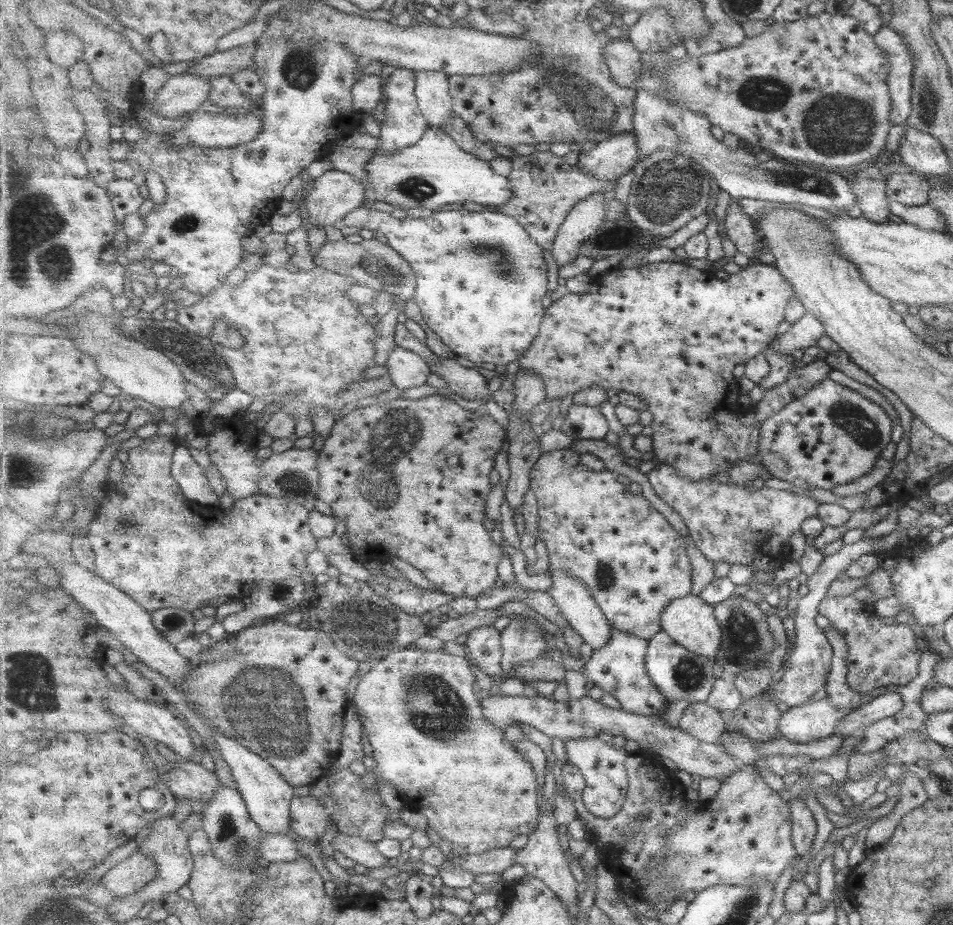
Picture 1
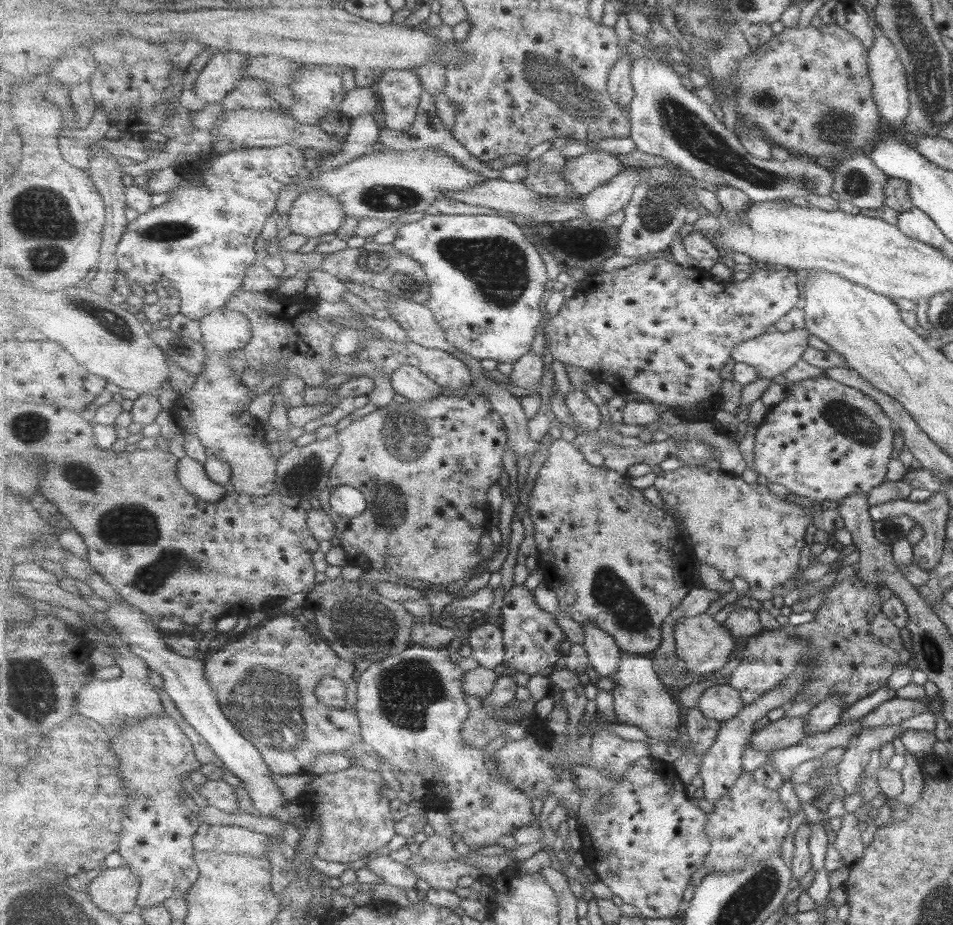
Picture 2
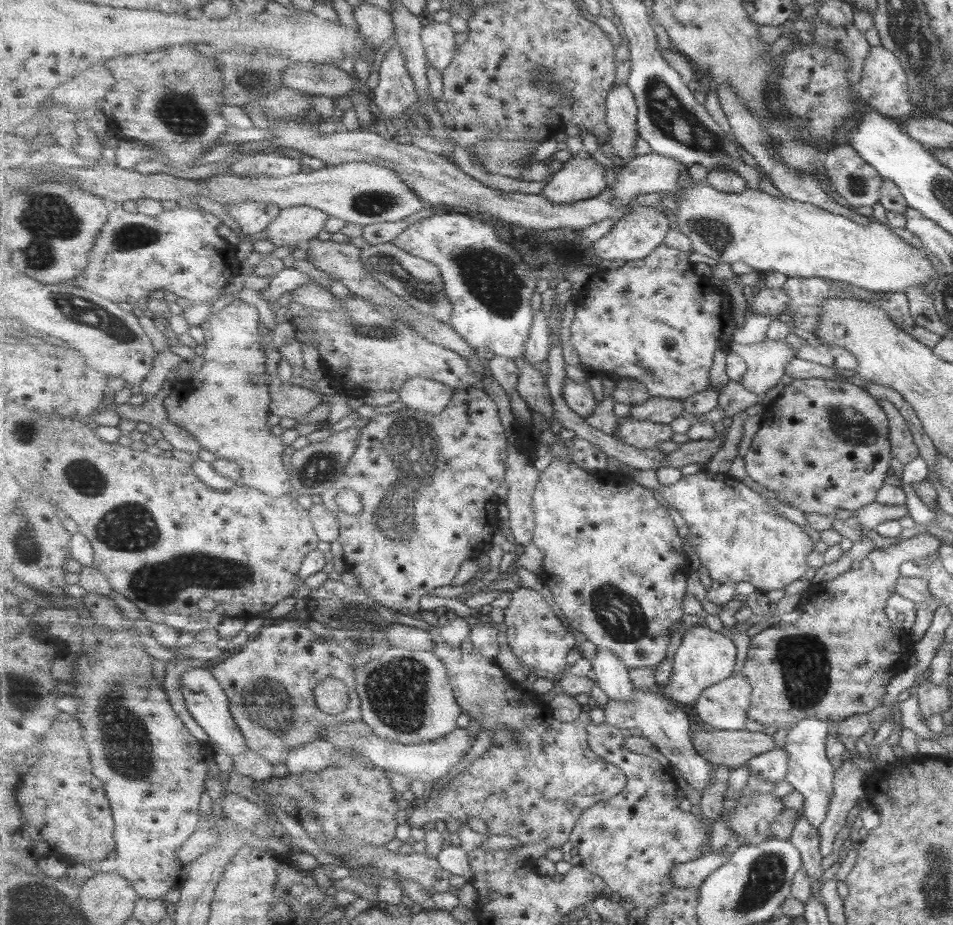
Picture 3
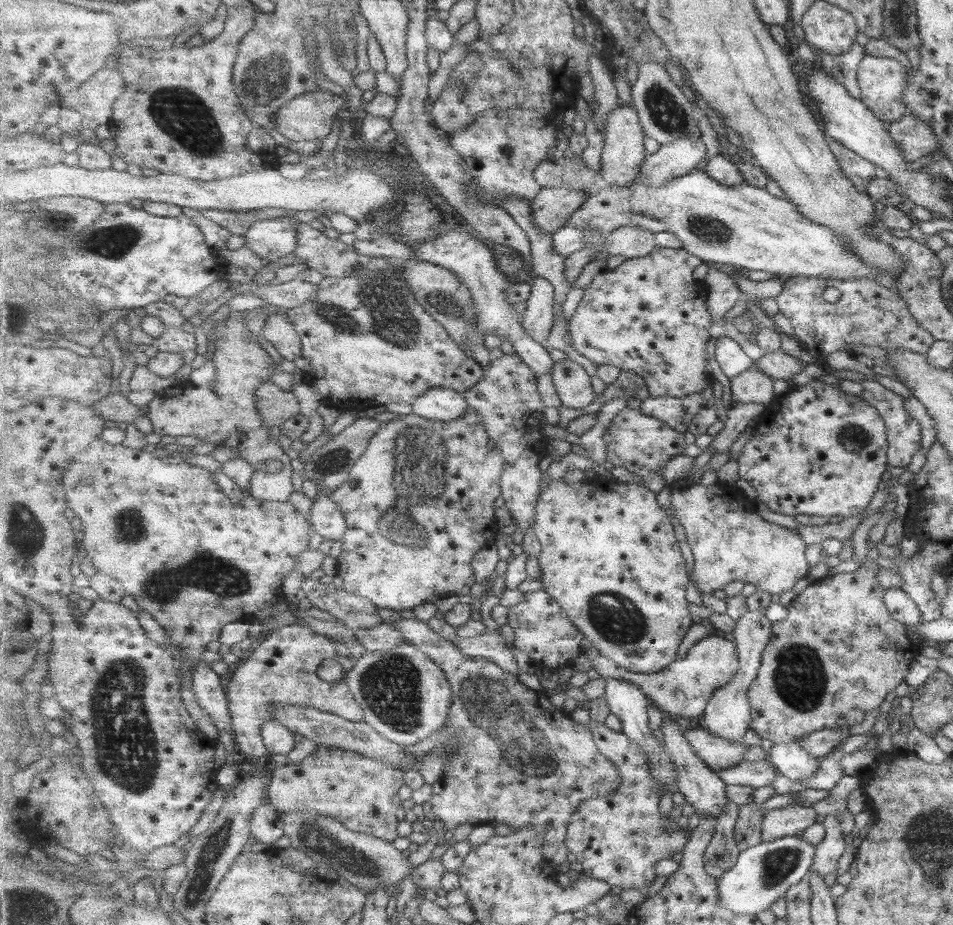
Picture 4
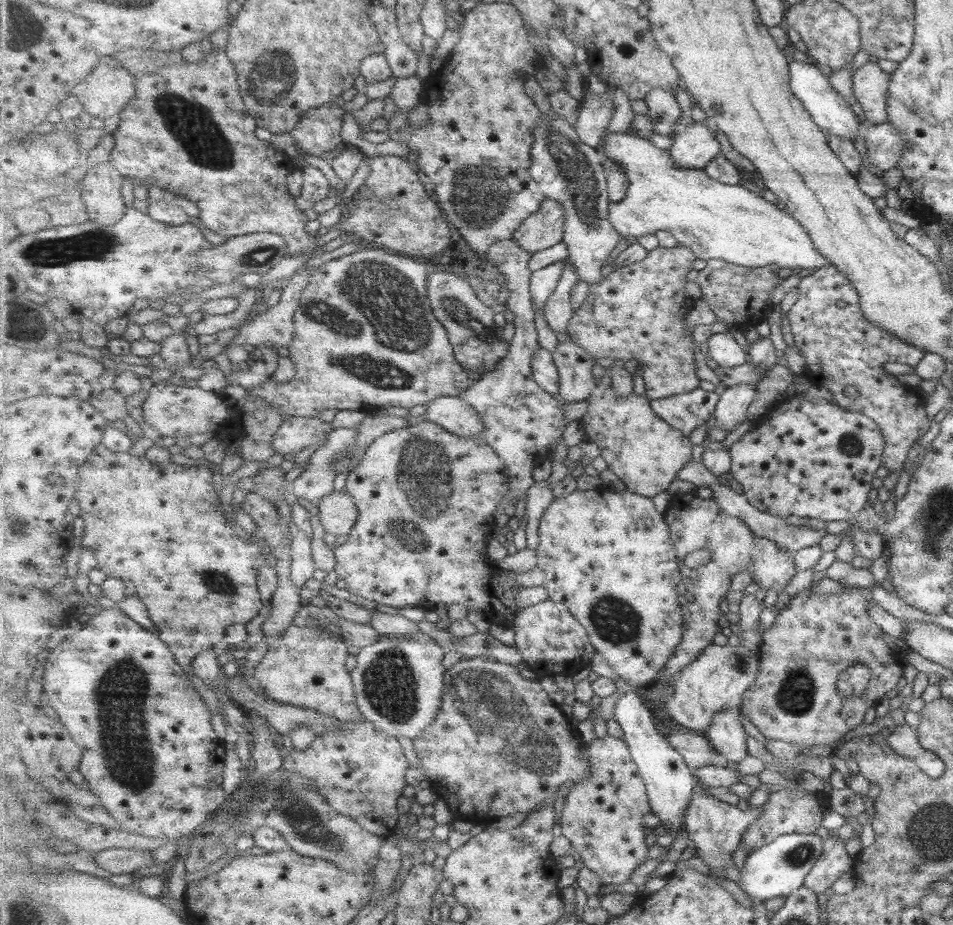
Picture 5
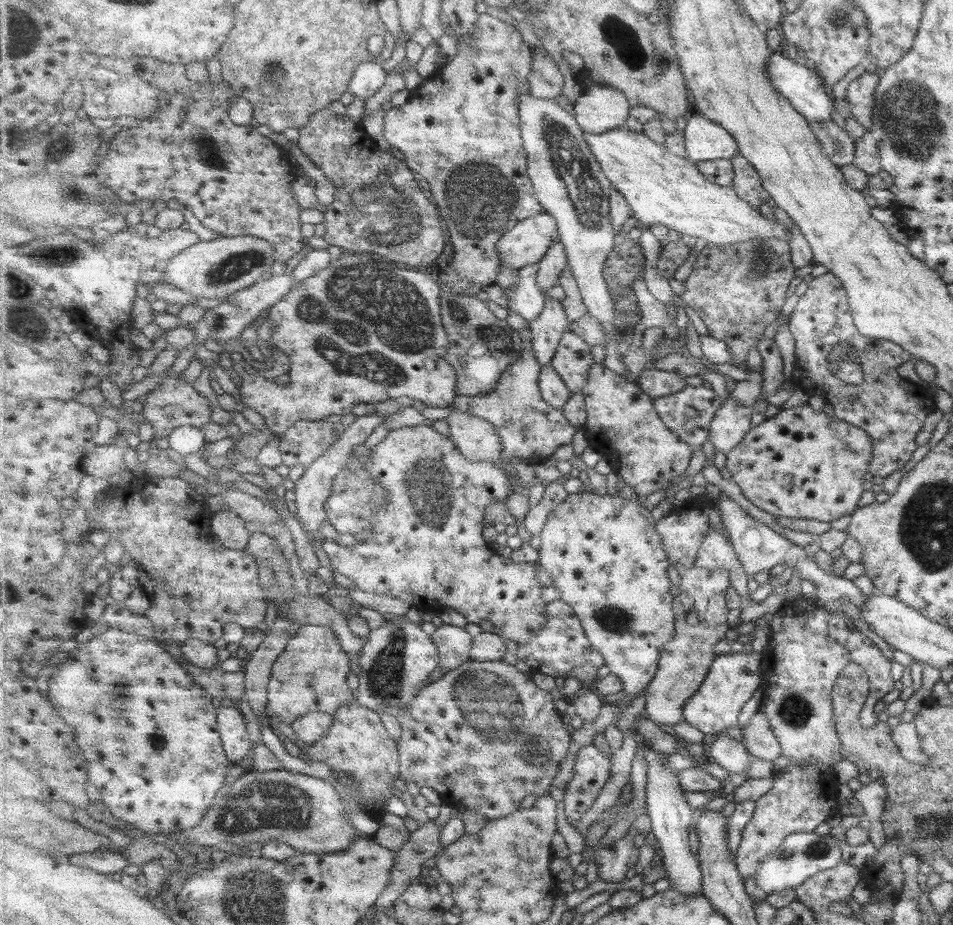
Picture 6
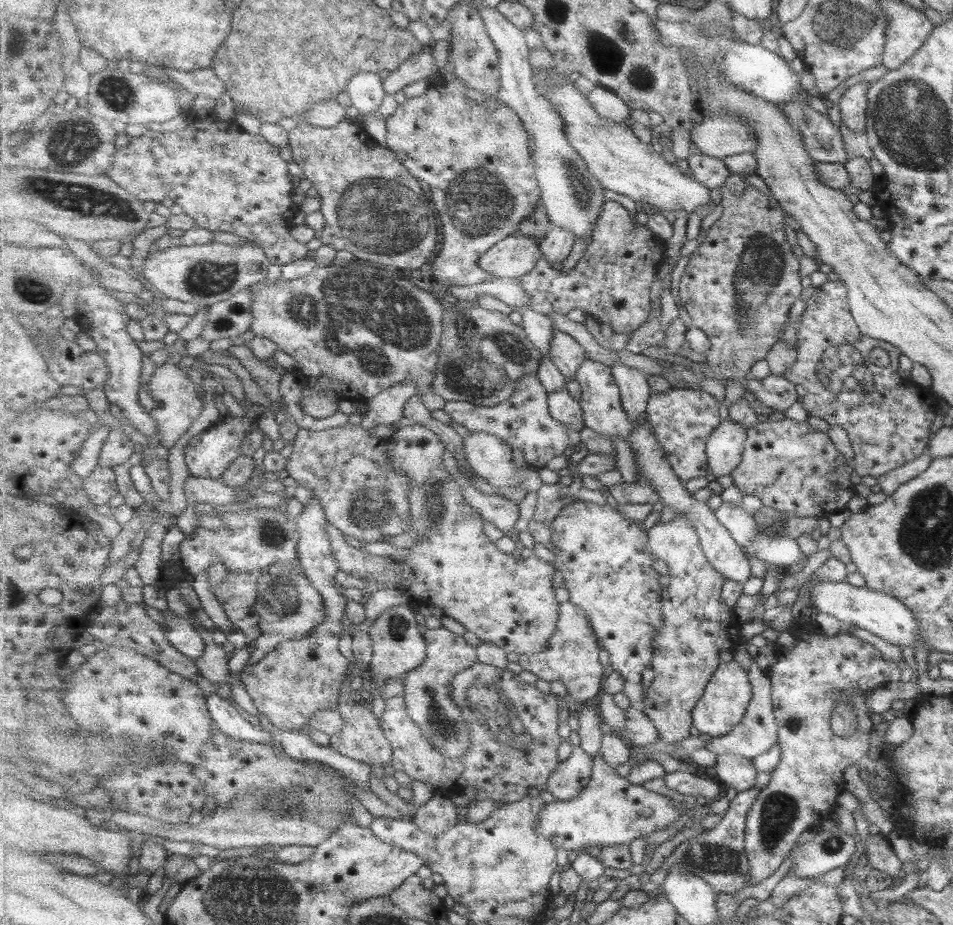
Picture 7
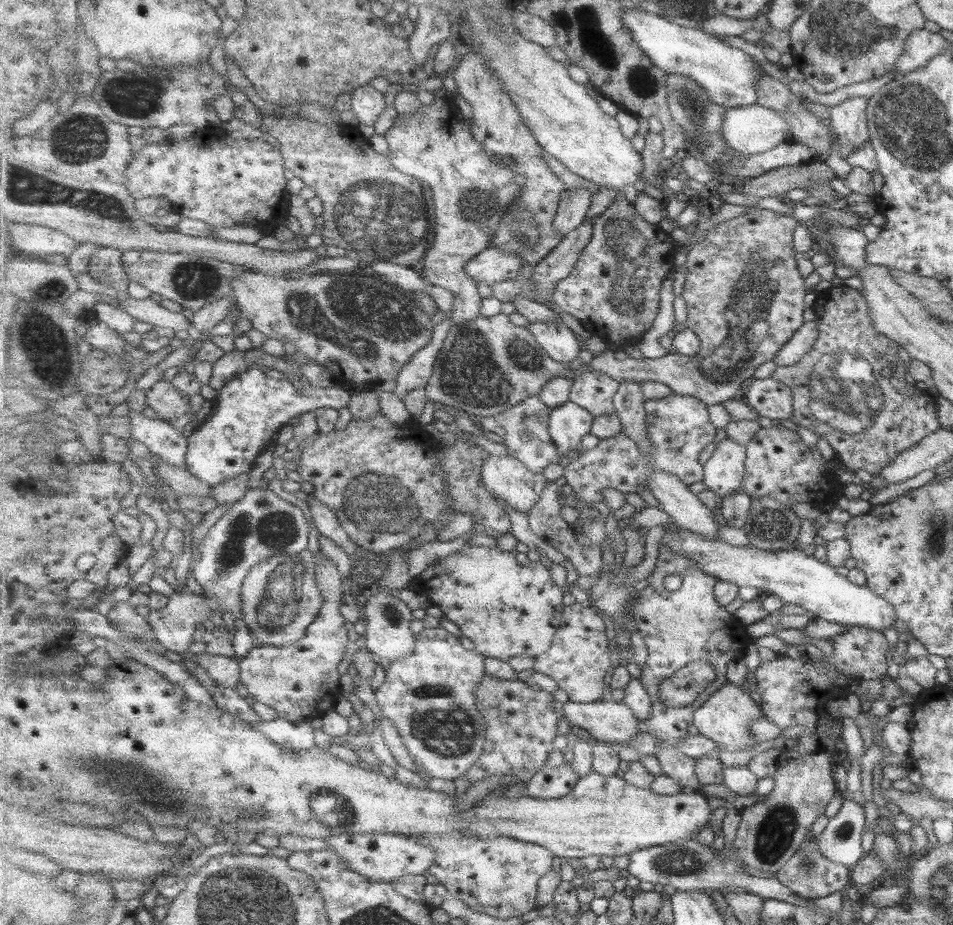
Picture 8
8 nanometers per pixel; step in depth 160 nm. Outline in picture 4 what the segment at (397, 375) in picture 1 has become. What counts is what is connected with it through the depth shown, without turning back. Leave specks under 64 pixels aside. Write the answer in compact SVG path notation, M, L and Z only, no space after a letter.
M434 386L412 404L414 415L431 420L455 420L465 415L467 409L469 406L464 394L445 386Z

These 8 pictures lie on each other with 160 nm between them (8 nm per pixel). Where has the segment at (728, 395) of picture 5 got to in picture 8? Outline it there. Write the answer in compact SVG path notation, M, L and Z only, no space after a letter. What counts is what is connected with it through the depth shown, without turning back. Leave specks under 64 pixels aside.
M723 438L705 464L704 484L721 498L737 493L743 489L747 457L746 445Z

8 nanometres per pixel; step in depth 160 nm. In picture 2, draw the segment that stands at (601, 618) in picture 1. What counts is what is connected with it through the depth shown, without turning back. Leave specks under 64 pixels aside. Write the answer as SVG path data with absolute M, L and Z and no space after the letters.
M592 620L583 625L586 651L592 668L600 675L609 677L620 670L622 649L617 641Z

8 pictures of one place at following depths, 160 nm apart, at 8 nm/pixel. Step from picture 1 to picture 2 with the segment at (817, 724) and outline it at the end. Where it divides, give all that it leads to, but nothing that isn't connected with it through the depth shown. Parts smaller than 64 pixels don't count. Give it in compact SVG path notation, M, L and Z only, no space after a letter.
M806 715L803 717L789 718L783 716L777 721L771 721L765 729L756 731L751 736L750 746L757 751L775 752L778 749L785 749L799 744L802 738L807 735L804 728L807 727Z

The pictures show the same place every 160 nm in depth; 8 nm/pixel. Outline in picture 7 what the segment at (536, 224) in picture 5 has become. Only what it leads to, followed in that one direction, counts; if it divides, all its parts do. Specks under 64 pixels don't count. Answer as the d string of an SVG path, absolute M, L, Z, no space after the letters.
M514 233L491 247L481 257L480 266L485 271L500 278L519 278L532 272L541 257L540 244L543 239Z

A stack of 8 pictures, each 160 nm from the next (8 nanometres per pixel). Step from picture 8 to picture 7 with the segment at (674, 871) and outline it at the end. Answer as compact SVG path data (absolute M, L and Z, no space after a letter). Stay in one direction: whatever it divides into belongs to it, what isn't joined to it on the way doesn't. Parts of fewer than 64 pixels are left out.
M754 787L737 793L719 824L713 829L707 830L706 833L701 833L700 836L687 839L678 845L660 867L668 874L674 864L679 864L687 874L701 877L718 893L736 893L747 887L747 883L751 879L751 870L745 850L745 831L749 810L755 805L760 792L759 788Z

